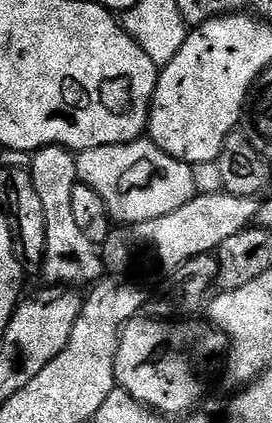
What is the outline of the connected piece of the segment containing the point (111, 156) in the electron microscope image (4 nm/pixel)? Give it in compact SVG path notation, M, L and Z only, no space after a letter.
M148 138L133 140L129 144L99 146L86 152L78 152L76 157L78 181L91 186L91 190L95 190L99 198L103 198L109 215L121 224L138 224L151 218L163 218L163 214L171 214L171 210L179 210L179 206L192 200L196 192L222 191L221 175L216 163L199 164L192 168L182 160L171 158L163 150L159 150L159 146L155 146Z

